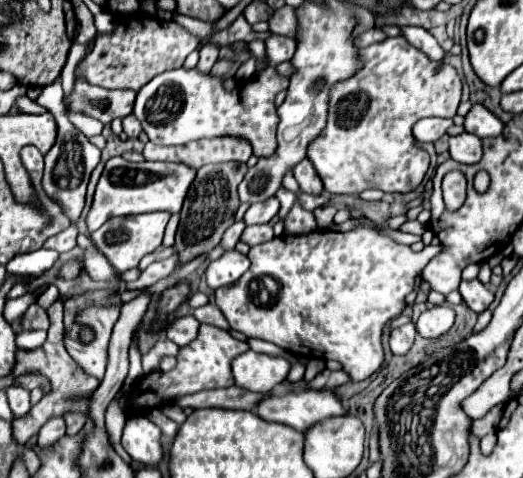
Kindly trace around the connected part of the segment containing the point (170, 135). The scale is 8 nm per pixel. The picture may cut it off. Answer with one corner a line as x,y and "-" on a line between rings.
272,35
266,39
266,55
270,57
270,67
264,73
254,73
244,85
244,95
236,87
232,93
224,91
222,81
212,75
198,75
196,69
174,69
156,75
146,87
136,95
134,115
142,123
142,129
156,145
186,145
202,137
218,135
238,135
250,139
256,157
268,157
276,149
276,107
274,97
278,91
288,87
288,79
274,73
274,65
290,61
296,51
296,41
282,35

